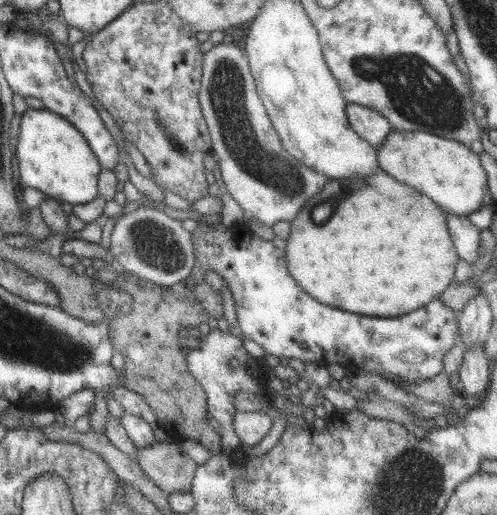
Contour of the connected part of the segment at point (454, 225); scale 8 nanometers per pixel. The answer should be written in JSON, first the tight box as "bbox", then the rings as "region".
{"bbox":[445,215,480,265],"region":[[[445,215],[445,226],[458,256],[470,265],[475,264],[479,256],[477,245],[480,230],[463,215]]]}

